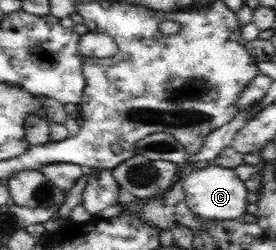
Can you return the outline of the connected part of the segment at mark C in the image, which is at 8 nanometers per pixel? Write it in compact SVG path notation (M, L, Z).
M209 165L205 169L195 169L183 180L186 204L196 215L206 219L236 219L245 212L248 204L245 188L245 182L240 180L234 170L227 169L218 165Z

